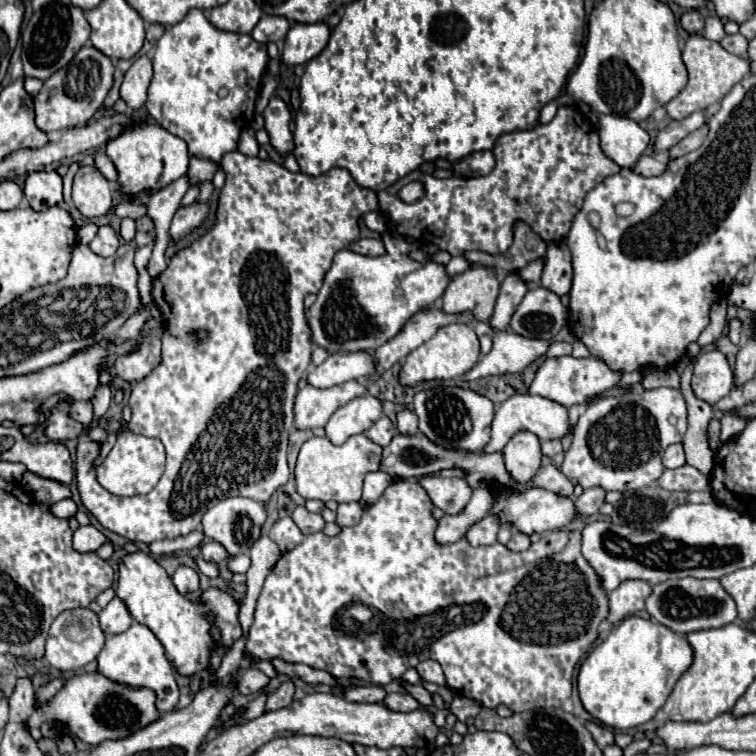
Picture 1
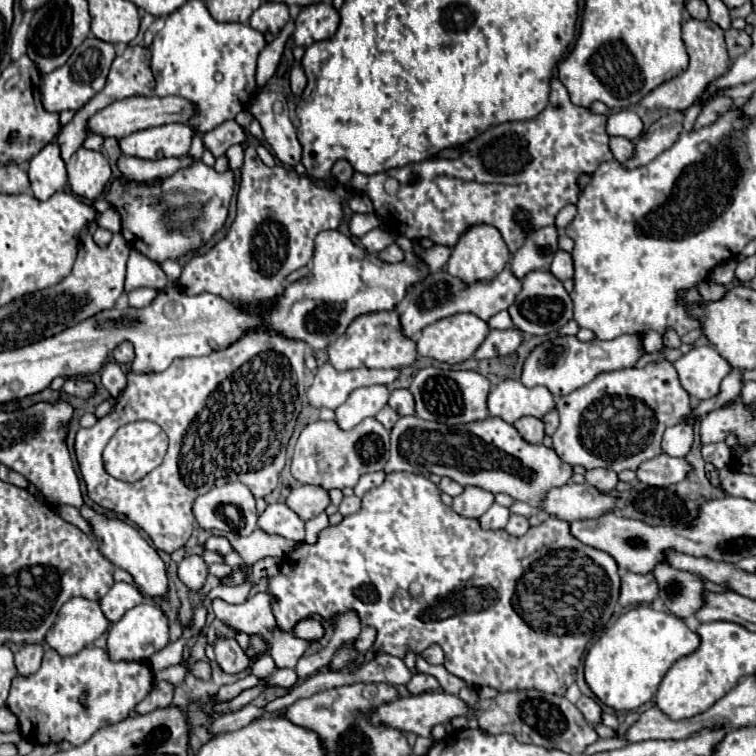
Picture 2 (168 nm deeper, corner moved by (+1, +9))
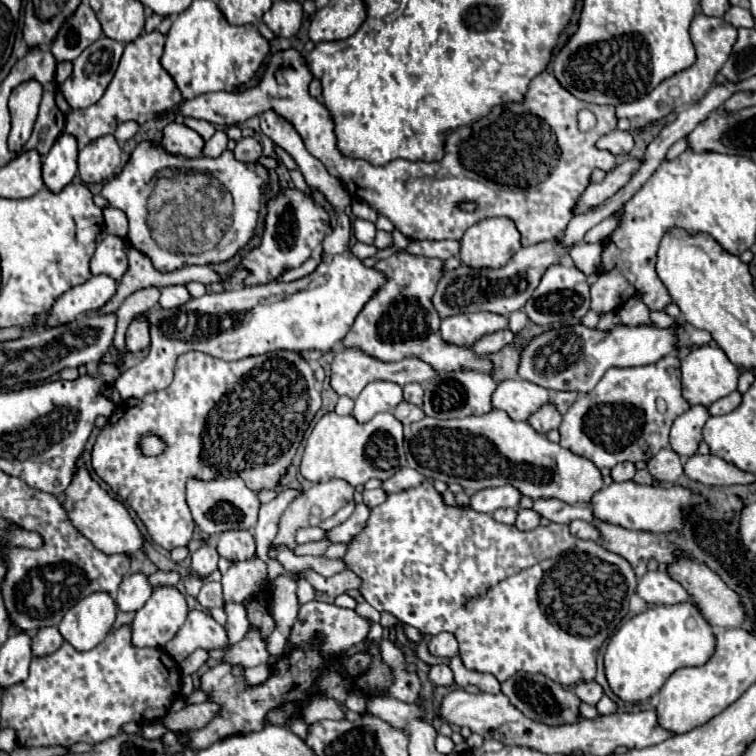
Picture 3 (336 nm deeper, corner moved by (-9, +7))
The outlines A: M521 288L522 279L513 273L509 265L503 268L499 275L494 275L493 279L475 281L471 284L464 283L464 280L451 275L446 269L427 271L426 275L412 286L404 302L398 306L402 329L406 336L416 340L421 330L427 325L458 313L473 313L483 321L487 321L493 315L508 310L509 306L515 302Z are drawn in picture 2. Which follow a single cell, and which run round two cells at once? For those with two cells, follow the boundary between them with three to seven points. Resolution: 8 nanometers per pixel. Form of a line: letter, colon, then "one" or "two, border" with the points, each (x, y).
A: one

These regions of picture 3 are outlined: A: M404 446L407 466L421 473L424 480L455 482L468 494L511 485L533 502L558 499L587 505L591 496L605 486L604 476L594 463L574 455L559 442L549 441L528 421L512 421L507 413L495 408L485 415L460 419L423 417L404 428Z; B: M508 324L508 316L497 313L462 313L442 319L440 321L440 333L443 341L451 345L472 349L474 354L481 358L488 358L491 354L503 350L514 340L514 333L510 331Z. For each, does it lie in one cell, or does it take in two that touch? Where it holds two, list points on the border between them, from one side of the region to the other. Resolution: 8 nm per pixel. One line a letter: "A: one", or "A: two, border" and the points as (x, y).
A: one
B: two, border (507, 328), (485, 334), (472, 348)

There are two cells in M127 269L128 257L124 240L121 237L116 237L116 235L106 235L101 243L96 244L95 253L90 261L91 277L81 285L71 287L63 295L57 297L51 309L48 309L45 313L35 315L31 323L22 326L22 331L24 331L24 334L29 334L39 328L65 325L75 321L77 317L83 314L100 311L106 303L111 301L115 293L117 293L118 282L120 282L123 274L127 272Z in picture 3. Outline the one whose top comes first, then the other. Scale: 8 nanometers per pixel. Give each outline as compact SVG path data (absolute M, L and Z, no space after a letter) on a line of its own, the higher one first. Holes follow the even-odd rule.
M108 234L96 244L95 253L90 261L92 275L105 274L120 282L128 269L126 244L121 237Z
M105 274L92 275L81 285L71 287L57 297L51 309L37 314L28 325L22 326L24 334L39 328L50 328L75 321L83 314L100 311L117 293L118 281Z

